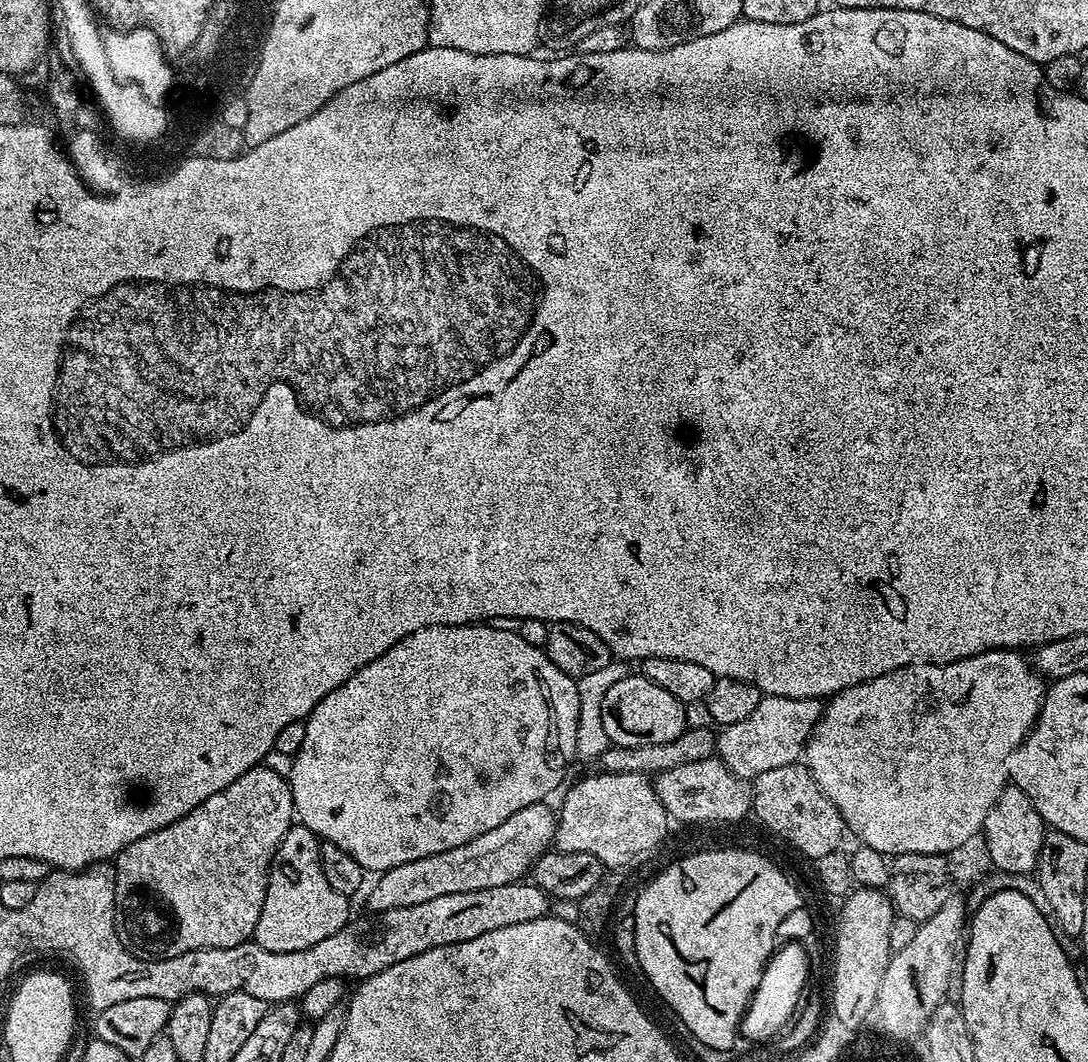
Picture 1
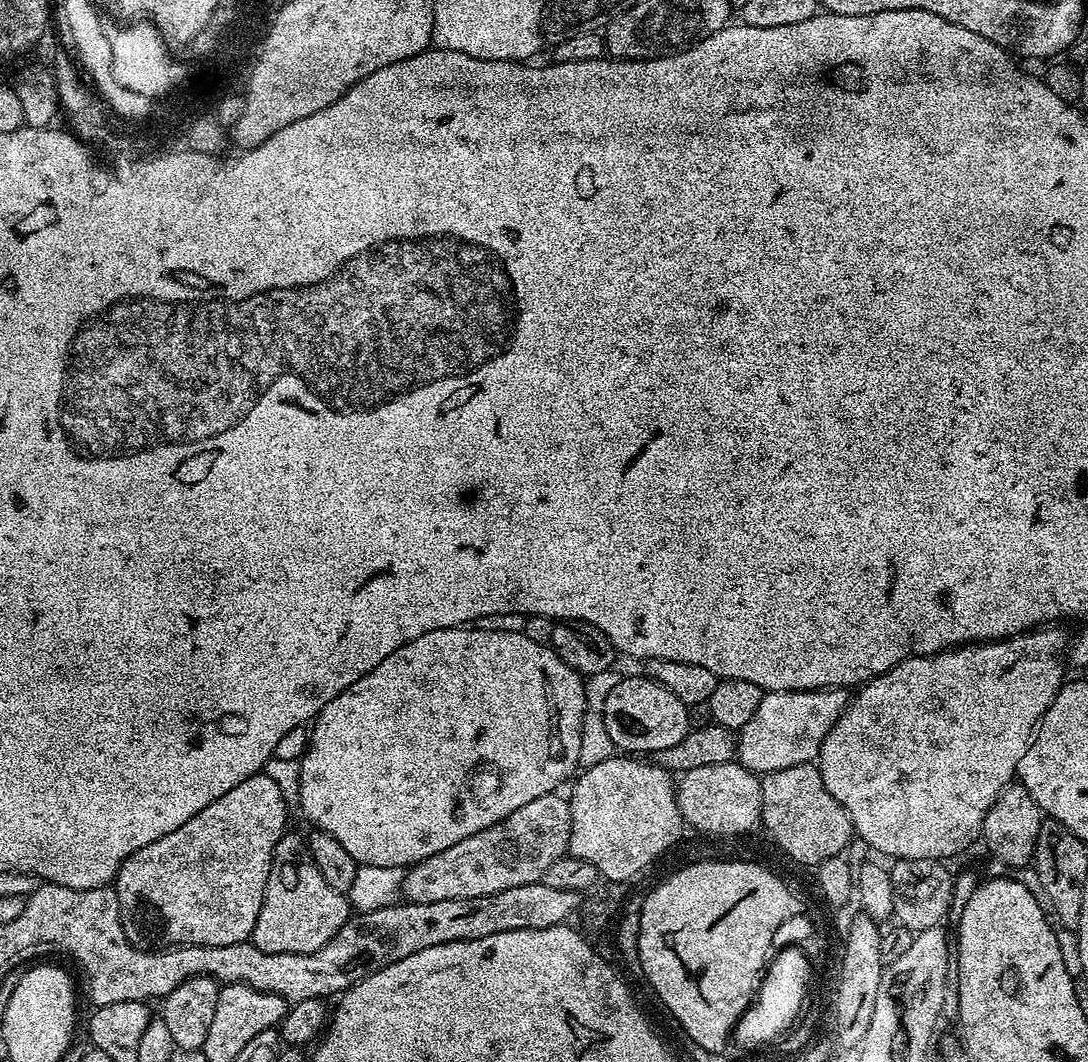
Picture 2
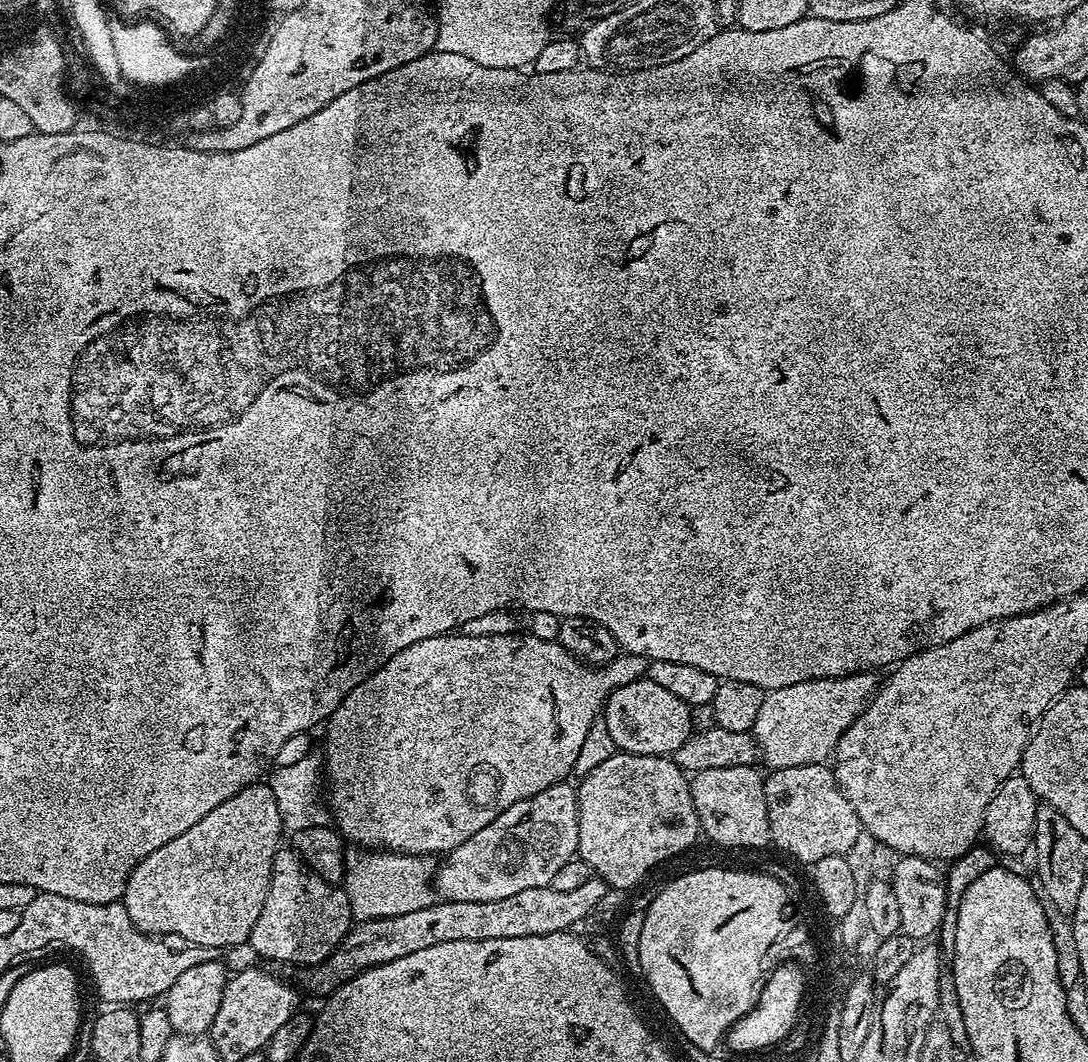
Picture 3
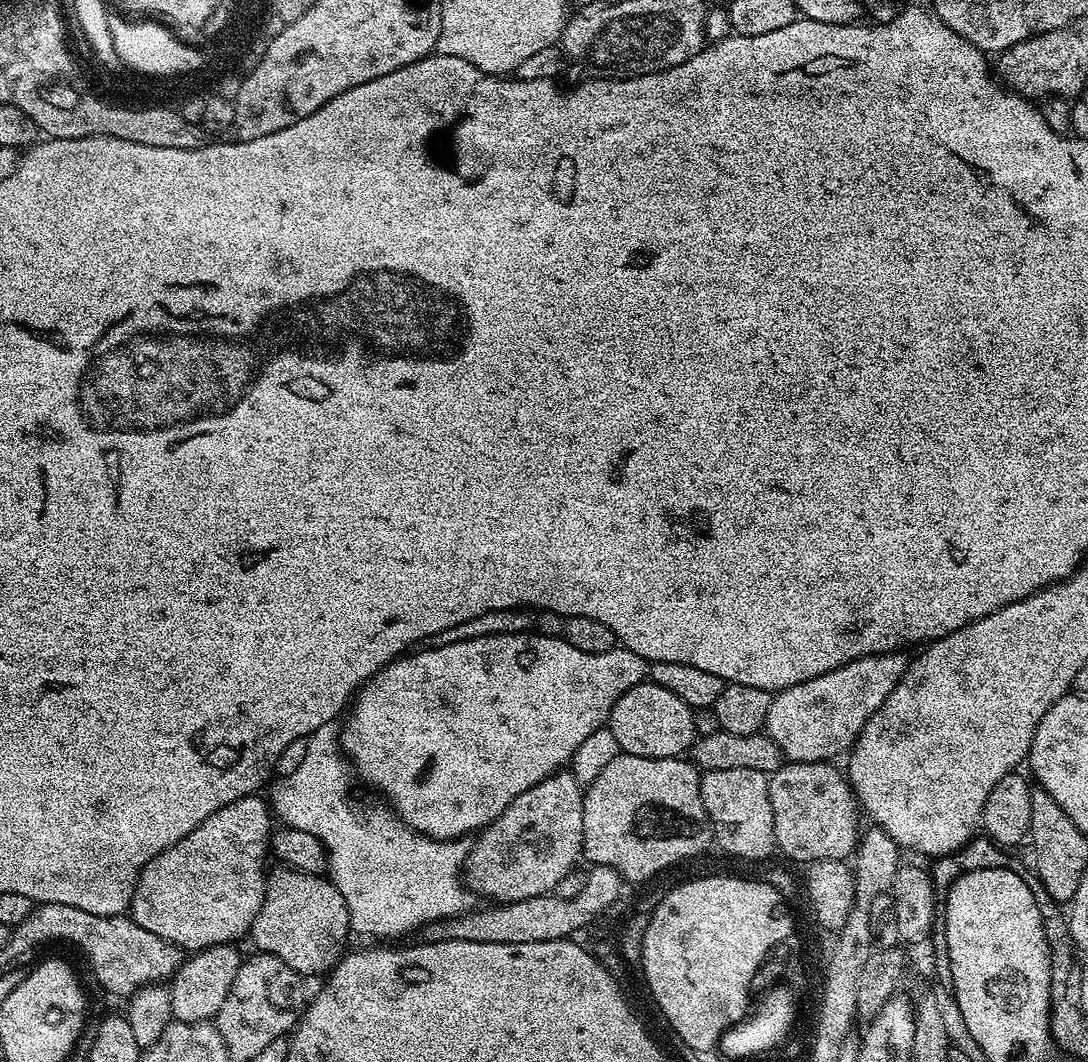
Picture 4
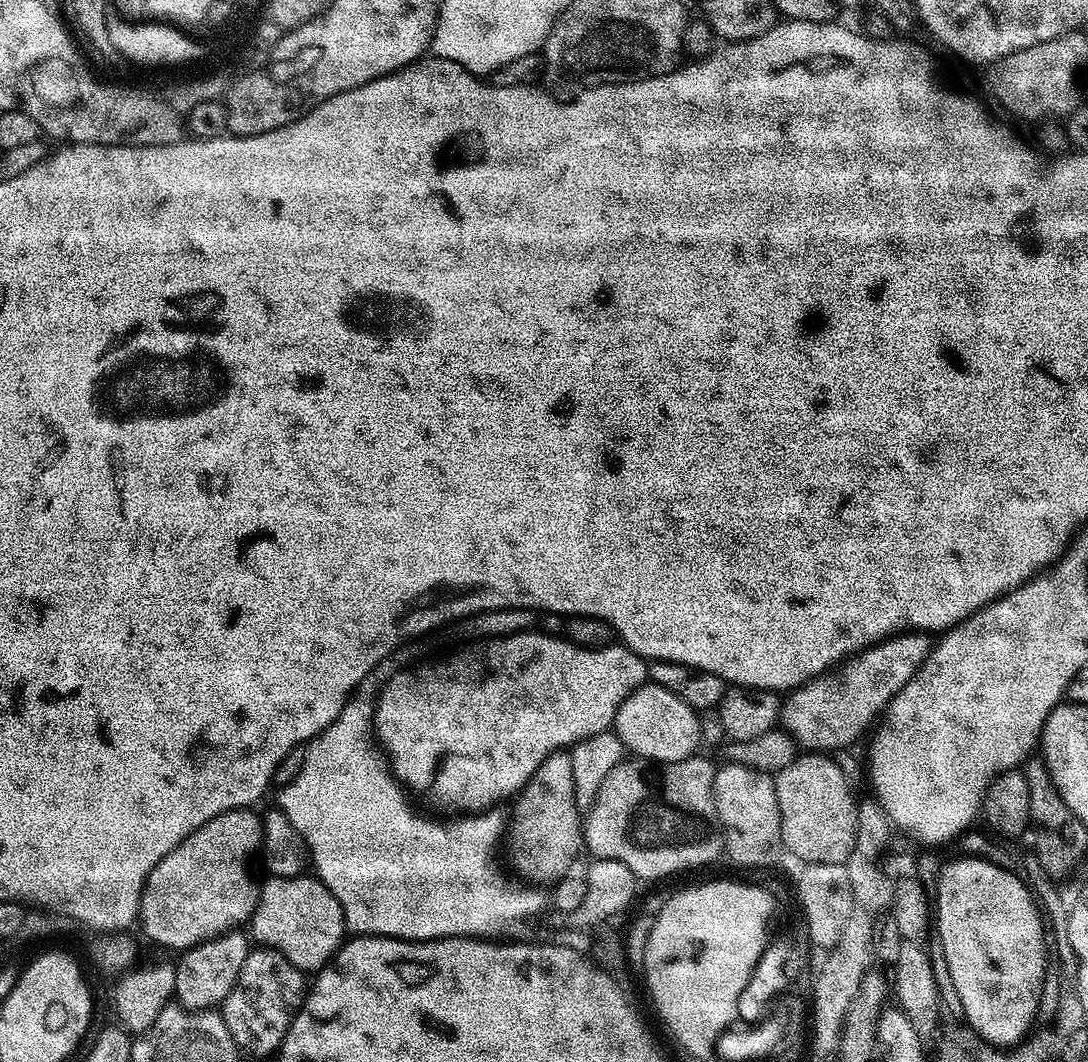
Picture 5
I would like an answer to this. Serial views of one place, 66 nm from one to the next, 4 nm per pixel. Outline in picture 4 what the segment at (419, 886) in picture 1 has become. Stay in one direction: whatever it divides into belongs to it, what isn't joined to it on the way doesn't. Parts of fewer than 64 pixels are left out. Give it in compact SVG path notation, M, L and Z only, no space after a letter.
M570 770L555 772L526 794L518 794L500 817L471 841L462 873L468 891L502 904L555 893L558 882L577 867L576 859L581 859L583 809L582 786Z

